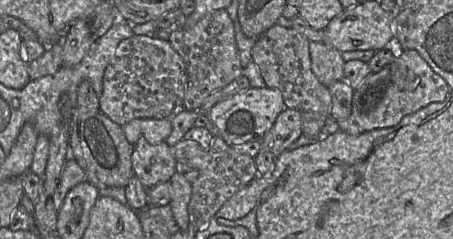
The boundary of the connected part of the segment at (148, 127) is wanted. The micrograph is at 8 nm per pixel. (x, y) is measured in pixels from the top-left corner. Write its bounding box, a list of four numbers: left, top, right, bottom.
[122,118,172,145]

